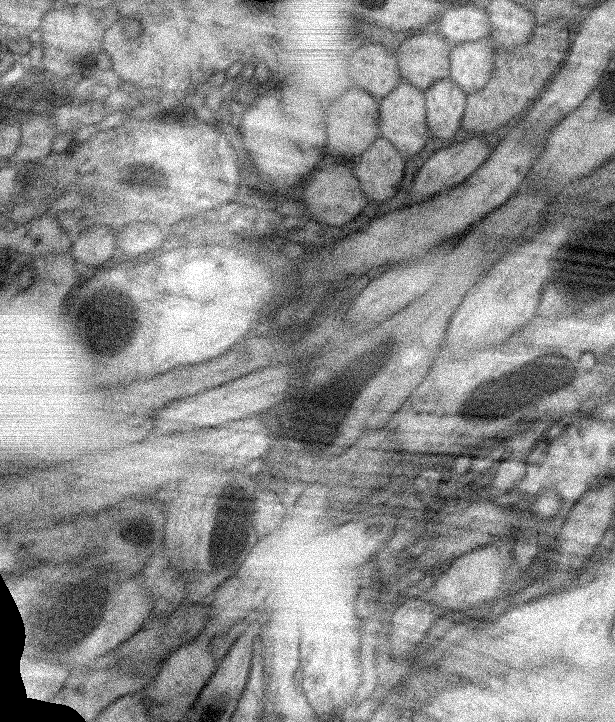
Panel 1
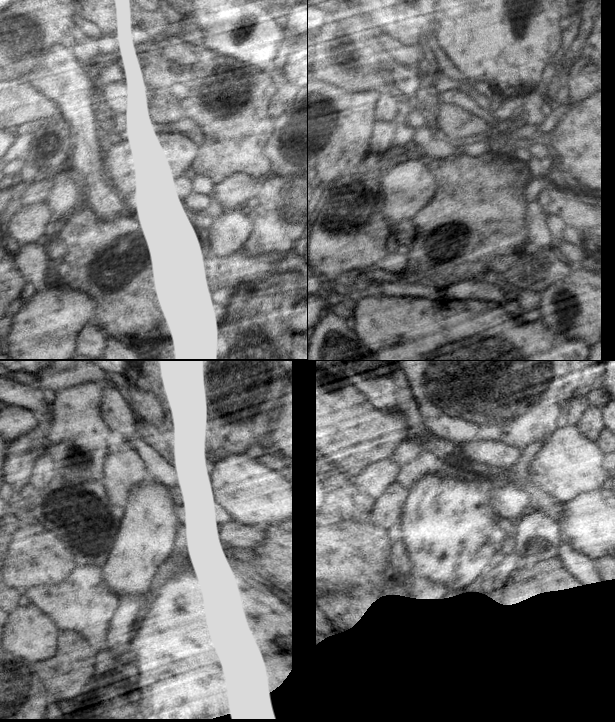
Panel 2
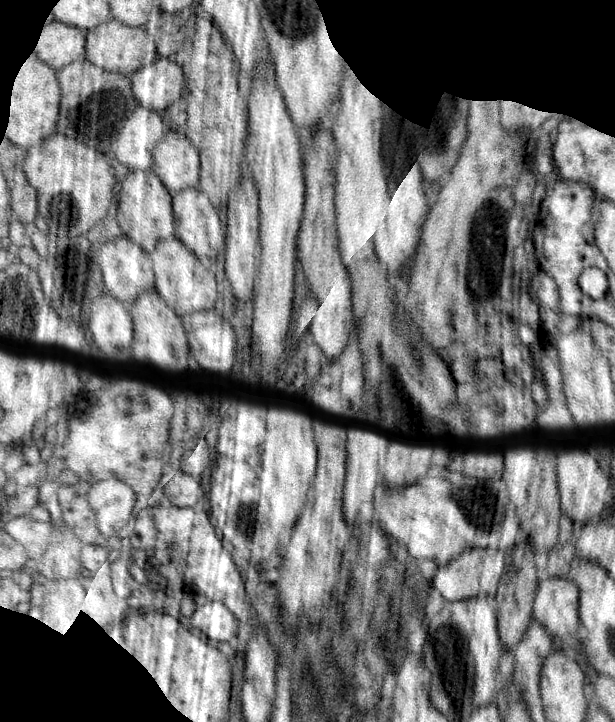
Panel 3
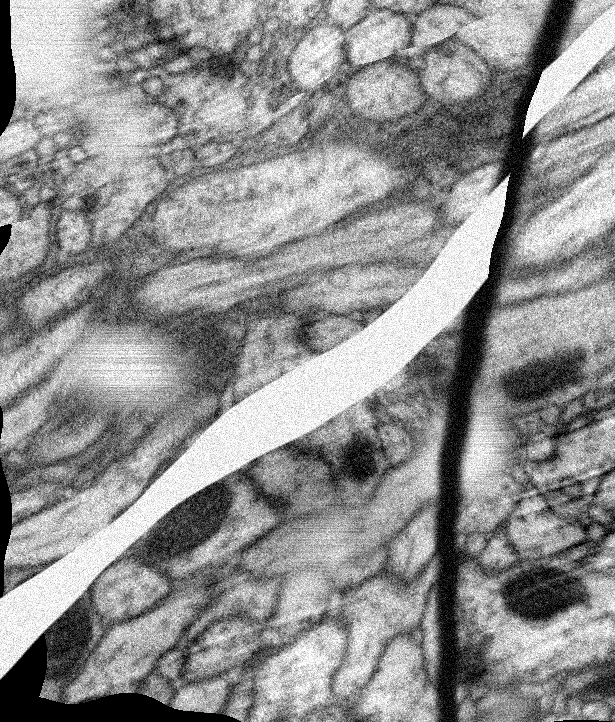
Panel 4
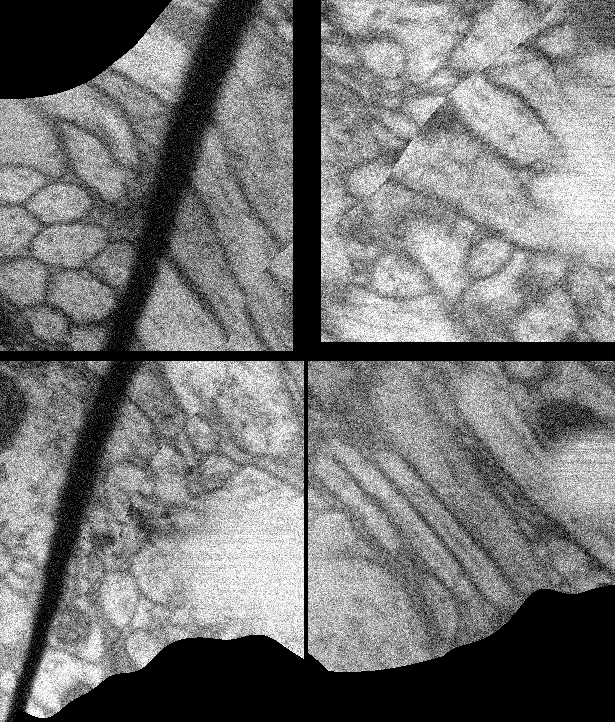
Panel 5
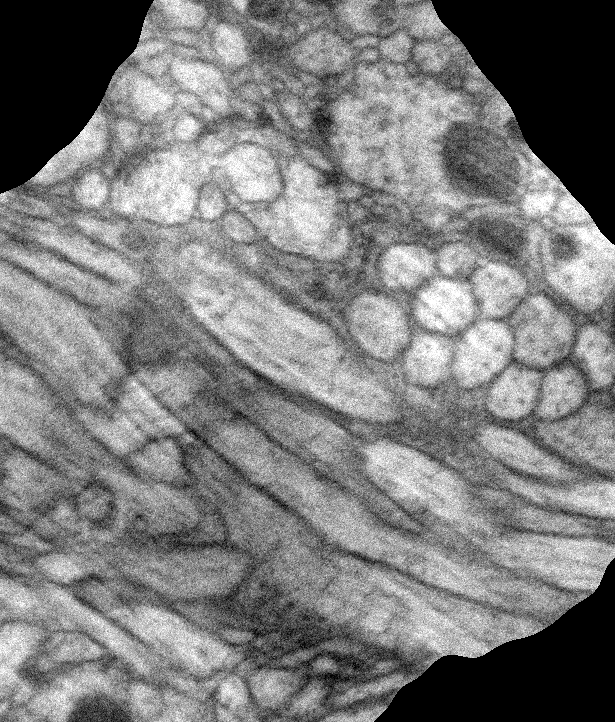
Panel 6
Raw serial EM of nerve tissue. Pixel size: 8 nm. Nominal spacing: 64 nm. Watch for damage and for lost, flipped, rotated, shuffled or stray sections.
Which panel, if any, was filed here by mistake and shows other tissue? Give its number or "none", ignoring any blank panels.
2

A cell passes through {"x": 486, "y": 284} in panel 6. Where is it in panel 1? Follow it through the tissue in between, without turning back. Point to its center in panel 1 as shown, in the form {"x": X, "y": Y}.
{"x": 378, "y": 68}

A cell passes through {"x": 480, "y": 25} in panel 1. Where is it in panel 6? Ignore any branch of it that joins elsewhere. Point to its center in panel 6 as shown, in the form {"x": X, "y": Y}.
{"x": 597, "y": 356}

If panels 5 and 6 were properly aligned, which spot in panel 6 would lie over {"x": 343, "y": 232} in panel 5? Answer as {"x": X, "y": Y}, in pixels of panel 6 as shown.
{"x": 222, "y": 474}

